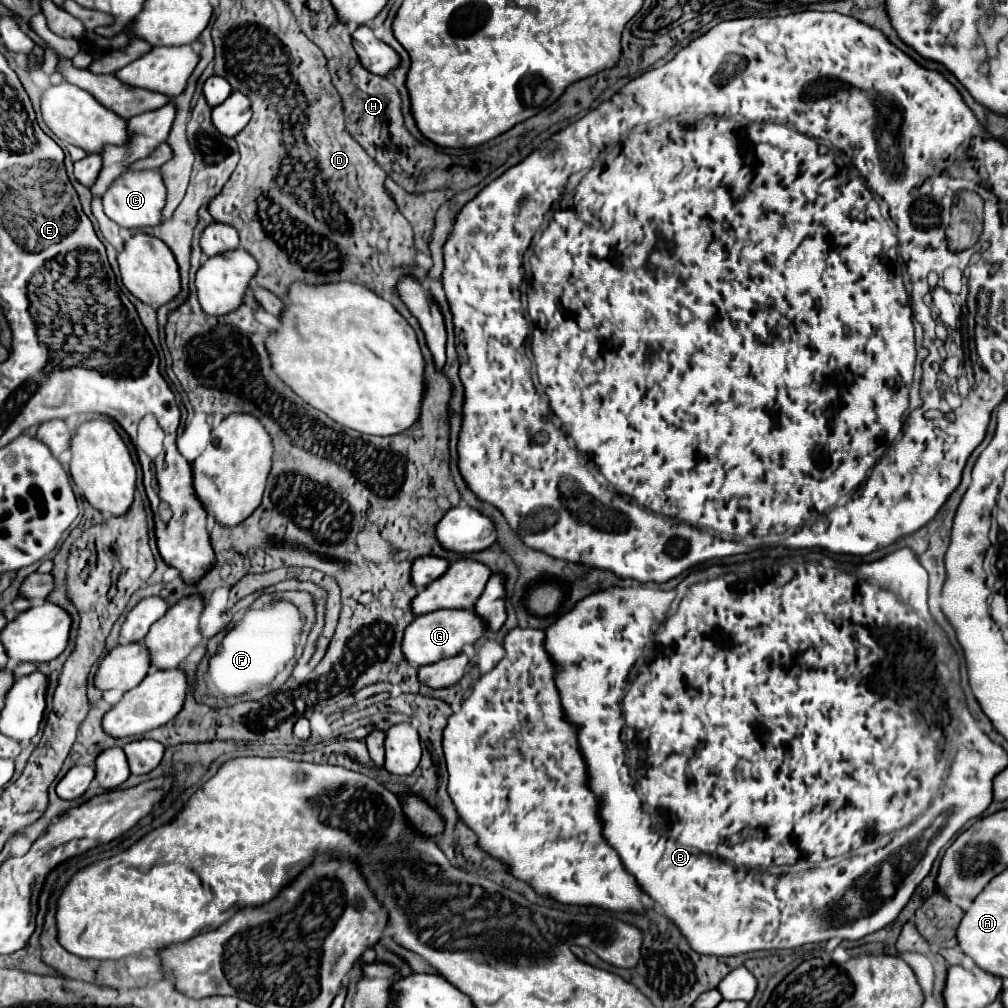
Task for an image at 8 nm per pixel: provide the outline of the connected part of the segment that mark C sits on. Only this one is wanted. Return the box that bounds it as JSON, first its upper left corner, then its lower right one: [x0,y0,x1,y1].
[102,170,166,228]

